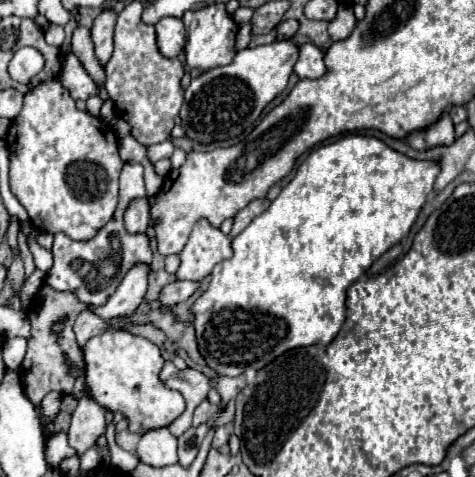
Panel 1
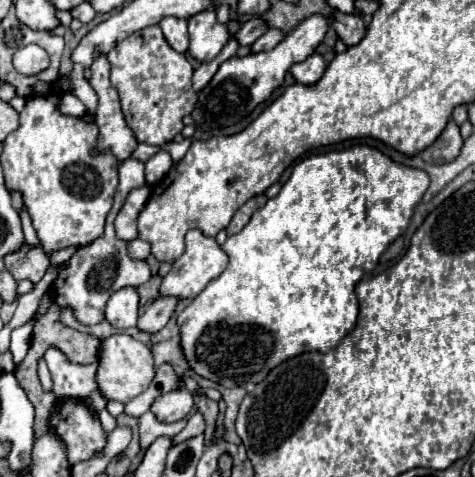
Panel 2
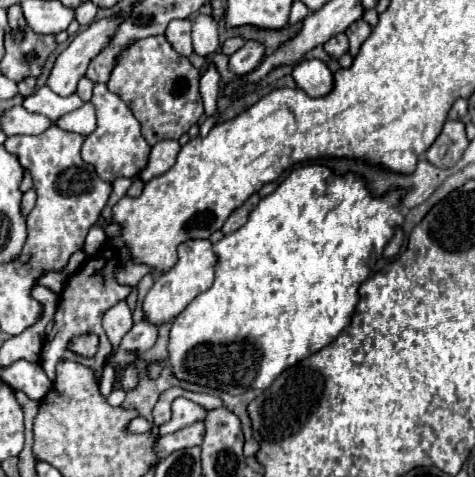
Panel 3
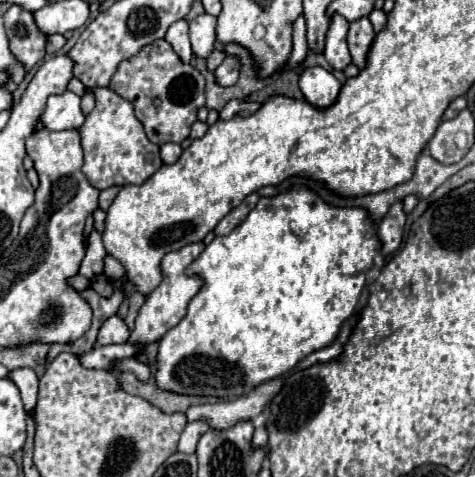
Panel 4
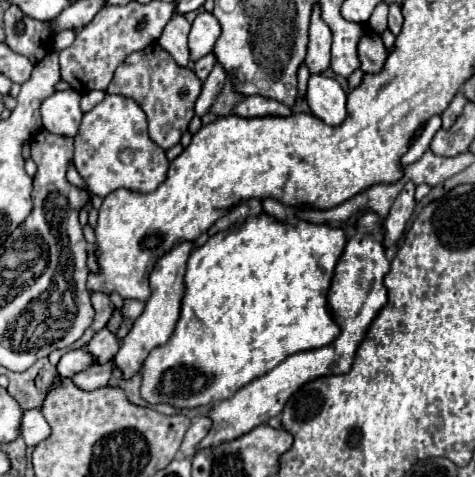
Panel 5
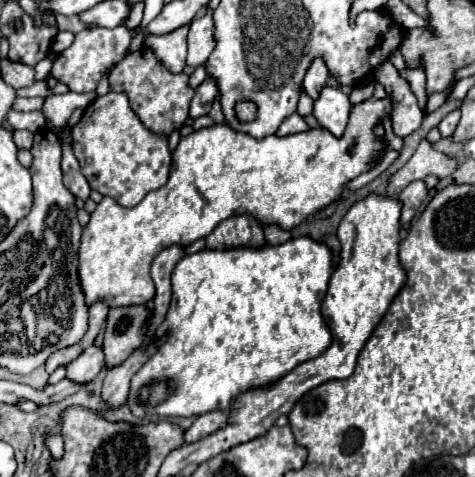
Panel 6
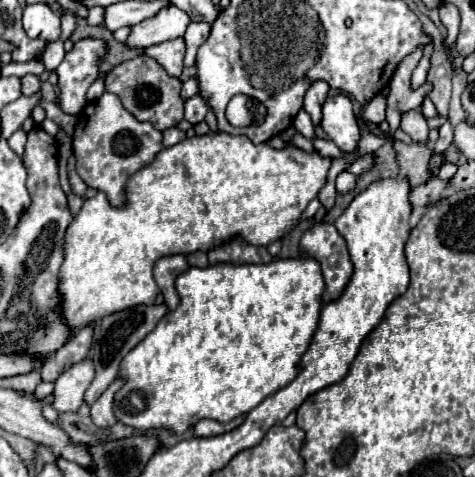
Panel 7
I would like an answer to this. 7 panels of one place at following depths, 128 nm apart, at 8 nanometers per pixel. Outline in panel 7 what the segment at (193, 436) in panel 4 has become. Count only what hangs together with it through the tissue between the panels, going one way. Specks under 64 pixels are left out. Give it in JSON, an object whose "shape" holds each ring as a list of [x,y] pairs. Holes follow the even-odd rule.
{"shape":[[[238,416],[238,418],[234,418],[234,420],[226,422],[226,424],[210,420],[210,418],[204,418],[194,426],[194,434],[196,436],[218,436],[218,434],[224,434],[224,432],[230,432],[230,430],[238,428],[242,422],[244,422],[244,416]]]}

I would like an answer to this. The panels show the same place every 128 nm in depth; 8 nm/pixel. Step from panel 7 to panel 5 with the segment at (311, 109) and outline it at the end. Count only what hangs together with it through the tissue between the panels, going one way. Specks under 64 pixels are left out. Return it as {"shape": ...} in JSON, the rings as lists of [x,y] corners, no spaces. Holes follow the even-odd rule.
{"shape":[[[314,10],[310,24],[308,56],[304,60],[310,74],[322,74],[330,66],[330,44],[332,44],[330,28],[320,20],[320,12]]]}

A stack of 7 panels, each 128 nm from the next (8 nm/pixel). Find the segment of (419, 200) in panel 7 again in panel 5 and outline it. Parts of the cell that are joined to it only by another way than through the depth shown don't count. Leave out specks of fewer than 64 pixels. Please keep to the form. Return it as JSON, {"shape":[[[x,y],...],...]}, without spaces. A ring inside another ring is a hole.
{"shape":[[[406,182],[402,192],[398,194],[398,198],[394,200],[394,204],[392,204],[392,208],[384,220],[384,246],[396,244],[400,240],[400,236],[404,234],[406,222],[412,216],[414,206],[416,206],[414,192],[416,192],[416,184]]]}

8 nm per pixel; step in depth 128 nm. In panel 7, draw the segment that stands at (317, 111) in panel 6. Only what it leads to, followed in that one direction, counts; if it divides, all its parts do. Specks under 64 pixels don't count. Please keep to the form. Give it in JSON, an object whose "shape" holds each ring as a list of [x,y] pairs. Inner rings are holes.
{"shape":[[[344,94],[328,96],[322,110],[322,130],[326,136],[344,152],[350,154],[358,148],[360,142],[360,126],[356,122],[352,102]]]}

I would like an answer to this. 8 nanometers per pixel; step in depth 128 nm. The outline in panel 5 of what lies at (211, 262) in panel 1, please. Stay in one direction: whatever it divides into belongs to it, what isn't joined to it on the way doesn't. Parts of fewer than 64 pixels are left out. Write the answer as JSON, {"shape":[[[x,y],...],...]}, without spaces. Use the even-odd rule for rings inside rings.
{"shape":[[[182,242],[182,244],[174,246],[170,252],[166,252],[156,262],[154,270],[150,272],[152,296],[148,298],[144,312],[134,320],[132,330],[122,340],[122,346],[120,346],[118,354],[114,356],[114,364],[122,372],[124,380],[130,380],[136,372],[140,372],[142,362],[150,354],[150,350],[166,344],[168,338],[172,336],[176,320],[180,316],[180,300],[182,300],[182,294],[184,294],[184,268],[186,268],[186,260],[188,260],[192,250],[194,250],[192,242]]]}

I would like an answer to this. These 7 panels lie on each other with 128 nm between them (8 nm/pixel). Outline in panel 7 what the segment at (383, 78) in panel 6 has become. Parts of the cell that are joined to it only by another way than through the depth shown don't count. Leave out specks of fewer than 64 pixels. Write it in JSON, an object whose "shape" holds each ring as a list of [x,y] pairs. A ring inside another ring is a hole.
{"shape":[[[410,110],[402,116],[402,124],[400,128],[418,144],[428,144],[428,124],[426,124],[426,118],[422,116],[422,112],[416,112],[416,110]]]}

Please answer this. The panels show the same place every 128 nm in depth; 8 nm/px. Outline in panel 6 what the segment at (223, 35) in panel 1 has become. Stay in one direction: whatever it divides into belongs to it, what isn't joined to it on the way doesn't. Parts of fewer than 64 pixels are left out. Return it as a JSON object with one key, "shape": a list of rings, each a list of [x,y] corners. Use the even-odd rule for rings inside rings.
{"shape":[[[206,12],[204,16],[194,18],[190,24],[186,64],[192,68],[202,66],[208,60],[212,48],[214,48],[214,24],[212,24],[212,14]]]}

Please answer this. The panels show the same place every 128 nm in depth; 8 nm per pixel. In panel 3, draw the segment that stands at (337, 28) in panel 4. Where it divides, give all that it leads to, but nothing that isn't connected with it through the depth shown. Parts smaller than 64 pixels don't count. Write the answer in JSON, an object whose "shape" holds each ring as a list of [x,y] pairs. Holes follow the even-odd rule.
{"shape":[[[344,32],[332,36],[329,41],[323,45],[324,50],[330,55],[330,58],[338,60],[342,54],[348,52],[348,38]]]}

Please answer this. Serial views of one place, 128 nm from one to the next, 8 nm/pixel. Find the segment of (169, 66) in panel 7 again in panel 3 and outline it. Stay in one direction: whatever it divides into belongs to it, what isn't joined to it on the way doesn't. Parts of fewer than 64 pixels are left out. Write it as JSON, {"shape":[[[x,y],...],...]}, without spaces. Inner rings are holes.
{"shape":[[[172,20],[166,28],[166,38],[172,44],[172,48],[182,54],[190,56],[192,54],[192,38],[190,38],[192,22],[190,20]]]}

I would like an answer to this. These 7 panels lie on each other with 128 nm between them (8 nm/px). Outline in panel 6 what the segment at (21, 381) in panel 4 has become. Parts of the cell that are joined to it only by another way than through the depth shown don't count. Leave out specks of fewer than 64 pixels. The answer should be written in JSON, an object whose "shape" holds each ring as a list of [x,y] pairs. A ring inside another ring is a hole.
{"shape":[[[50,436],[48,438],[48,448],[50,448],[50,452],[56,460],[60,460],[64,456],[64,440],[60,436]]]}

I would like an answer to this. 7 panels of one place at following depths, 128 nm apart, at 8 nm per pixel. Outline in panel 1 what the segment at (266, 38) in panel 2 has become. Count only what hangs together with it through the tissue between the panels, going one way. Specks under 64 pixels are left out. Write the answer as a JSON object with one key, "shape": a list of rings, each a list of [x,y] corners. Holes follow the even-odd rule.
{"shape":[[[284,20],[278,24],[276,28],[276,40],[286,40],[286,38],[292,38],[298,30],[298,22],[296,20]]]}

